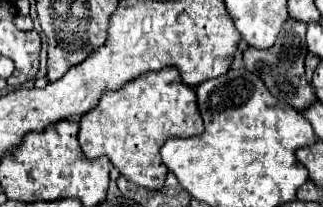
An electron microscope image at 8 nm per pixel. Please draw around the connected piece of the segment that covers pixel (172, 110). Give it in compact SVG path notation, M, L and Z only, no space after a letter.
M175 68L131 80L121 90L105 92L95 110L81 116L79 144L87 158L107 156L109 162L129 182L147 190L161 190L167 178L167 166L161 164L159 150L169 138L187 138L203 132L203 120L197 110L195 90L181 82Z

